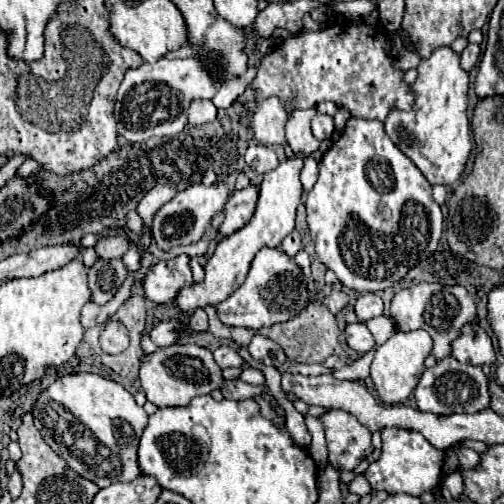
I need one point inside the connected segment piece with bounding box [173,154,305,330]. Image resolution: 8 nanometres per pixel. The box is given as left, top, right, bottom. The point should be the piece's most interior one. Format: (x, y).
(280, 192)

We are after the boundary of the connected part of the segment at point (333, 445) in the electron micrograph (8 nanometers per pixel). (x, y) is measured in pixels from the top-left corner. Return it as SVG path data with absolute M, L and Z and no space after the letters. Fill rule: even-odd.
M327 410L319 420L325 428L329 464L335 470L353 470L373 452L371 432L367 432L349 412Z

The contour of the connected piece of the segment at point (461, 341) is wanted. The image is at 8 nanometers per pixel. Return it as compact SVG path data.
M467 324L467 328L463 328L461 336L453 342L453 356L459 362L469 362L477 366L495 362L491 338L479 324Z

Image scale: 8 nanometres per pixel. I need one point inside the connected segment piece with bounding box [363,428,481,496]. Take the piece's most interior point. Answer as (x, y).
(409, 464)

